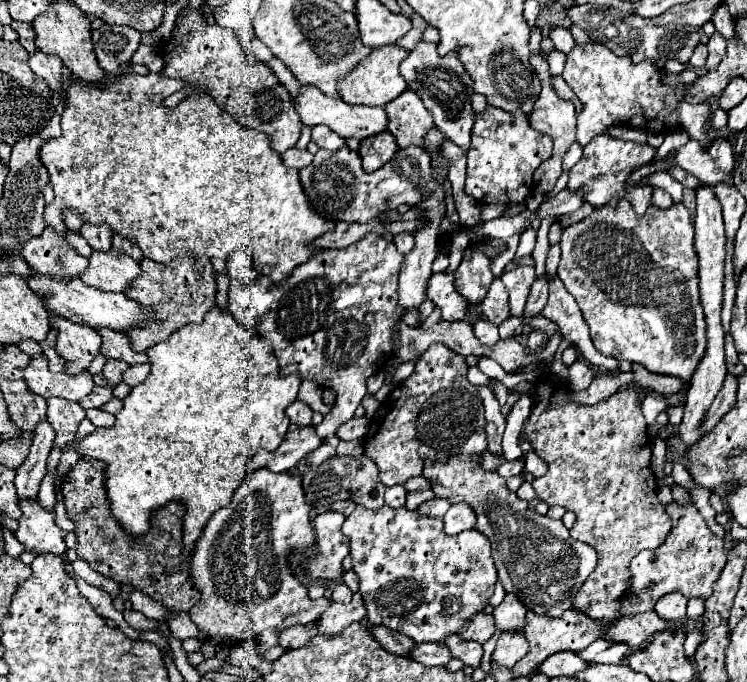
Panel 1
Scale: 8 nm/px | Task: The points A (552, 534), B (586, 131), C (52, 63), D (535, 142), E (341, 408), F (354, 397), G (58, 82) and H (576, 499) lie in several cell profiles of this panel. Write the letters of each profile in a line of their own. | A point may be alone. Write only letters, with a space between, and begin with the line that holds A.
A
B
C G
D
E F
H

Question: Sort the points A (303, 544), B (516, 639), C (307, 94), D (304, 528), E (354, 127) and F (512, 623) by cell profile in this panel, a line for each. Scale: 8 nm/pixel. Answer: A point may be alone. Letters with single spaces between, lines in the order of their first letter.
A D
B
C E
F

